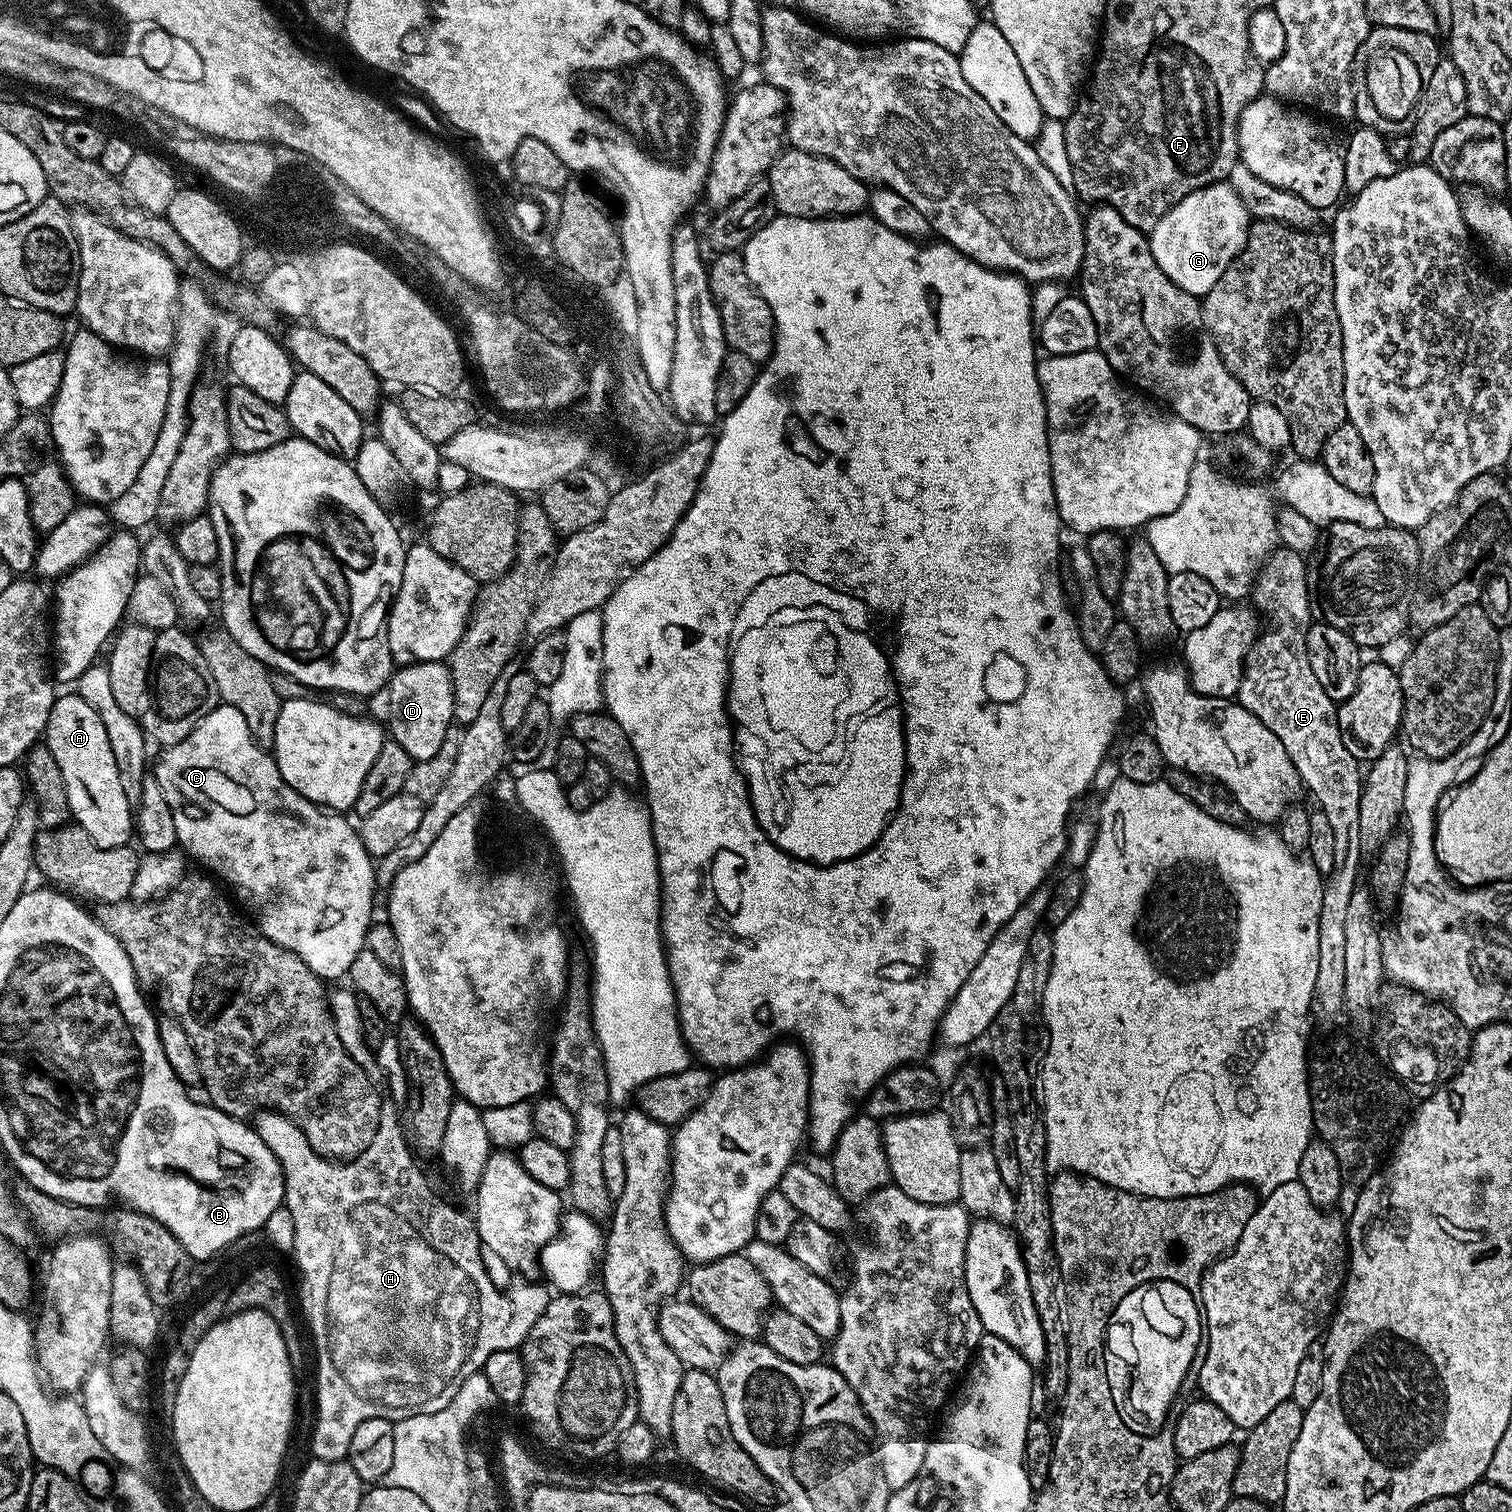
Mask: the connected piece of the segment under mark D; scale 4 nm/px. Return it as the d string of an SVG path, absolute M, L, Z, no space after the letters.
M418 662L397 667L386 685L388 692L387 735L413 762L434 758L442 747L444 739L453 731L454 690L452 689L452 669L447 663Z

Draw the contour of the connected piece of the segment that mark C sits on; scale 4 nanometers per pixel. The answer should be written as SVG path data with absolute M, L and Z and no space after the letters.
M217 703L215 710L206 714L206 718L202 718L196 723L195 730L185 740L165 747L161 752L164 753L161 754L160 761L157 764L155 761L154 764L154 775L158 786L162 786L162 794L166 794L166 802L170 802L170 814L174 814L177 845L191 859L193 856L204 867L201 869L207 870L213 877L223 881L225 885L228 883L236 887L237 897L235 896L235 899L241 905L244 903L249 908L247 911L250 913L251 919L260 929L260 933L266 938L270 938L270 942L298 954L298 958L302 958L302 962L306 962L306 966L310 966L312 973L325 982L336 980L339 976L347 977L354 958L358 958L358 954L365 947L367 930L374 921L372 891L377 891L378 888L374 860L364 849L364 843L360 841L359 831L353 825L351 828L344 821L343 815L331 810L325 811L319 804L302 798L302 794L298 794L298 790L294 790L287 784L278 770L275 759L254 742L254 738L250 734L250 726L246 726L246 718L242 718L242 714L238 714L238 710L234 710L234 706L229 704Z

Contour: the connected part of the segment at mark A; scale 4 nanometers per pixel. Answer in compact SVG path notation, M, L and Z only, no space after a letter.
M75 694L57 695L50 710L46 743L50 754L54 754L58 762L58 770L62 770L62 782L66 782L71 819L86 830L98 846L125 847L134 836L134 805L128 801L126 794L122 794L118 762L114 762L114 750L110 750L106 726L102 726L102 718L98 718L94 706Z

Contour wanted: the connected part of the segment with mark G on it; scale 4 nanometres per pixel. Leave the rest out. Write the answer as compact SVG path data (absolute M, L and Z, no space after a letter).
M1227 182L1207 184L1174 205L1150 230L1152 253L1166 278L1192 296L1203 298L1222 278L1222 270L1244 248L1250 217L1244 199Z

